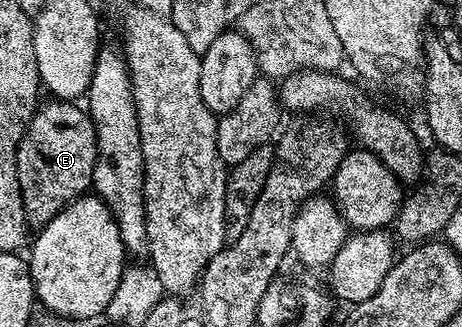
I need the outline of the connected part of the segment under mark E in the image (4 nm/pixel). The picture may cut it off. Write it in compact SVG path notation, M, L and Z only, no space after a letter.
M73 101L42 102L33 113L33 119L25 126L21 143L17 146L17 180L25 210L25 222L30 228L40 229L48 225L69 203L80 199L93 186L93 170L97 160L97 134L88 110Z

